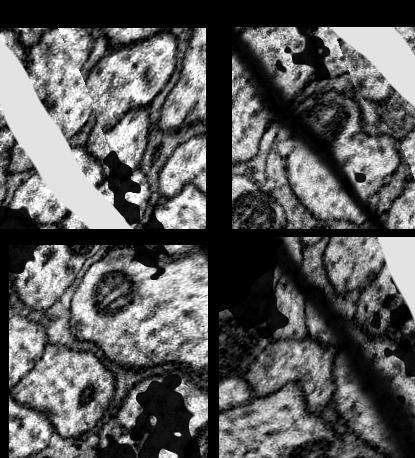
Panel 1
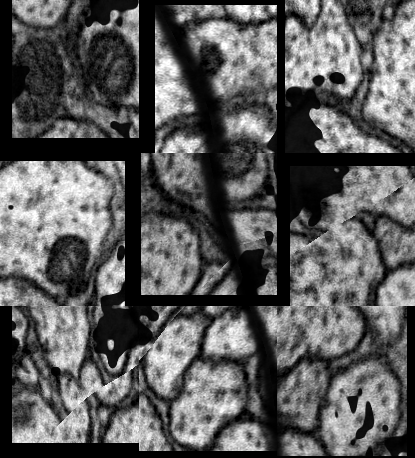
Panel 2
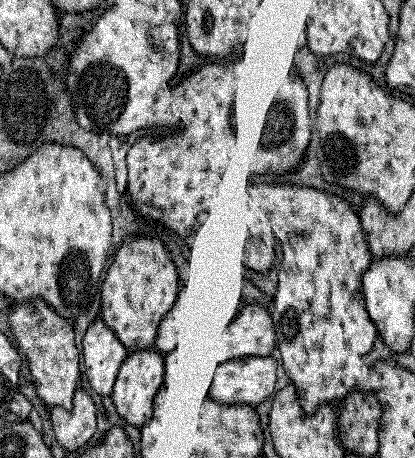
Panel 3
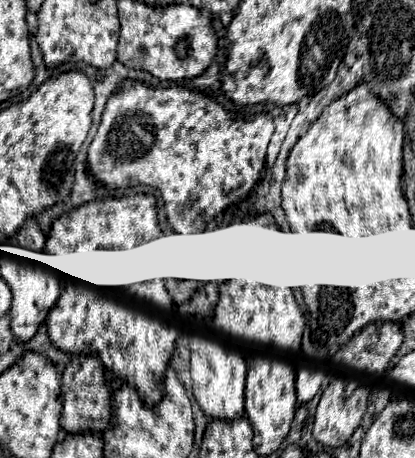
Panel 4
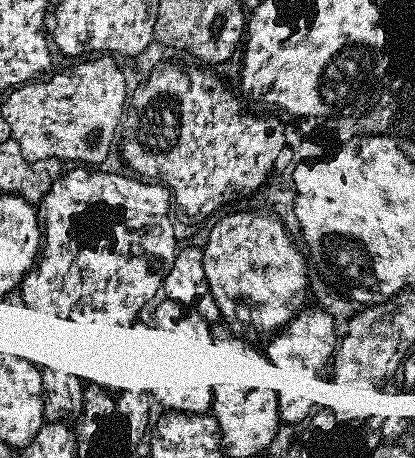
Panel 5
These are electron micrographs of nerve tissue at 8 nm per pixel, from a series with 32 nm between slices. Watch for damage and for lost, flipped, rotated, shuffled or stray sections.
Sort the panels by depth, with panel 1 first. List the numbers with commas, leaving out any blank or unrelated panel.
1, 3, 4, 2, 5

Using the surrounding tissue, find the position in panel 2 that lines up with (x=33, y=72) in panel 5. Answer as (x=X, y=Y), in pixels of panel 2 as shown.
(x=380, y=121)

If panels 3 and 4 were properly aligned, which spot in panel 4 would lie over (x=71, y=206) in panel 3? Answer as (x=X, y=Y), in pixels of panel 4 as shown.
(x=321, y=171)

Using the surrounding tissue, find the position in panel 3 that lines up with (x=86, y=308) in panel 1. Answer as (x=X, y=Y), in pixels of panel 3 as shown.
(x=291, y=98)

